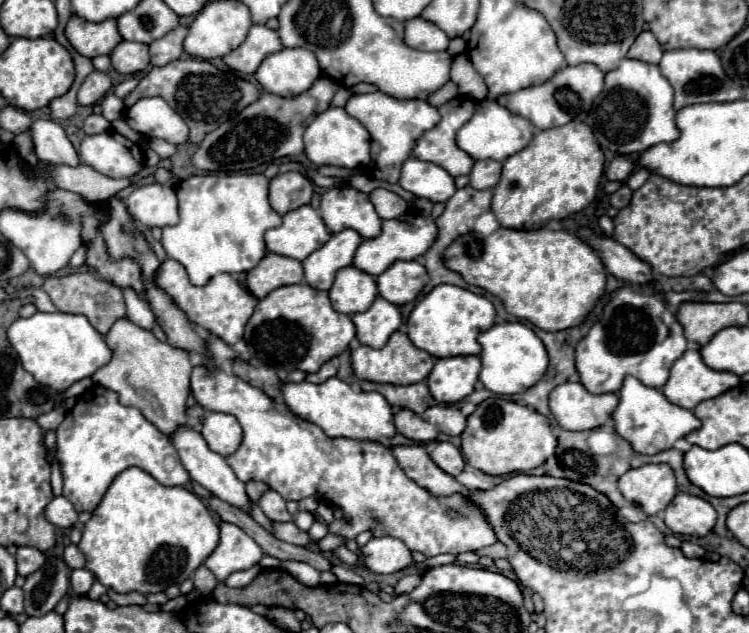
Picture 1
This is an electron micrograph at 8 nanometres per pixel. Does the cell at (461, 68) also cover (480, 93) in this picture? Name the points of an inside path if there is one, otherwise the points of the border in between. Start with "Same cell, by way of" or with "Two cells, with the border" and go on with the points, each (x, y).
Same cell, by way of (465, 85)

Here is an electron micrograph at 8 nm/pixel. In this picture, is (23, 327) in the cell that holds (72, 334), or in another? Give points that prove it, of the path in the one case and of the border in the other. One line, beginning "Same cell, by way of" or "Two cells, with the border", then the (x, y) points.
Same cell, by way of (70, 327)

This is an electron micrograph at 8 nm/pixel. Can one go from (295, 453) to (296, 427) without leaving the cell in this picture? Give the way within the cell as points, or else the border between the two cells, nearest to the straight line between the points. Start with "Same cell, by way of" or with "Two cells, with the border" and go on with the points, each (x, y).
Same cell, by way of (295, 440)

